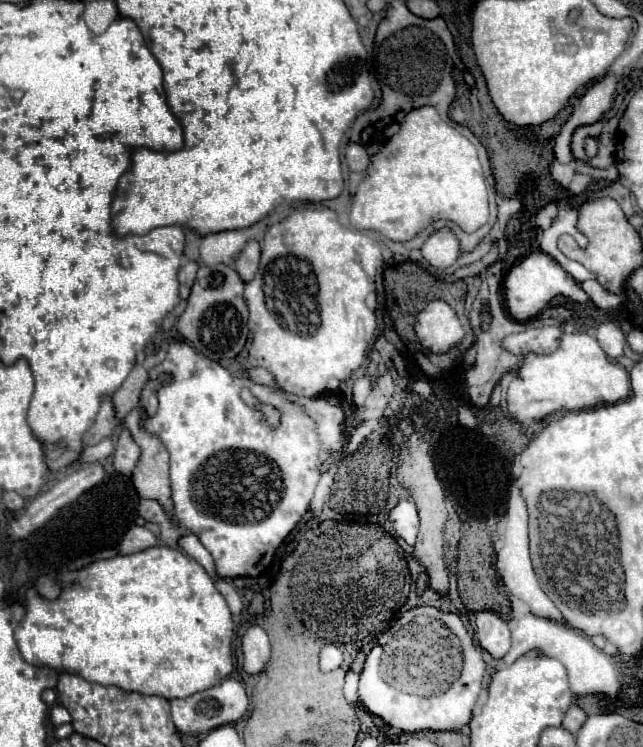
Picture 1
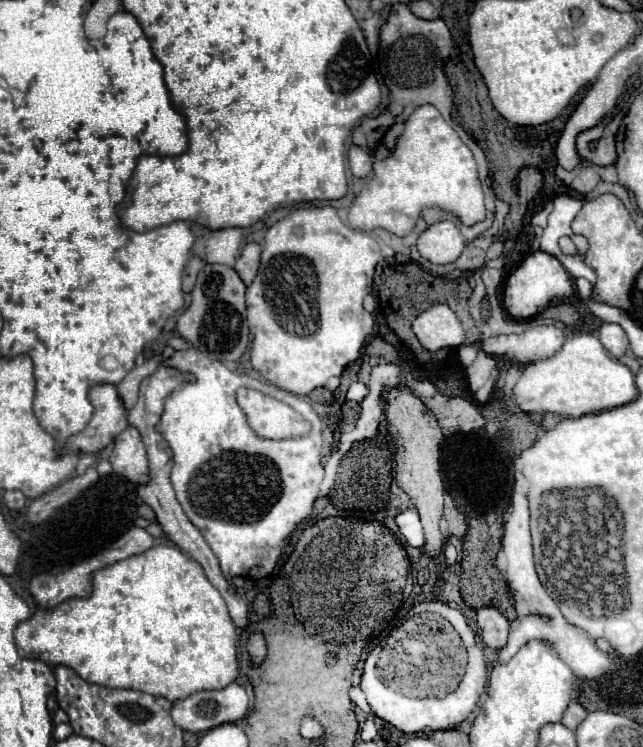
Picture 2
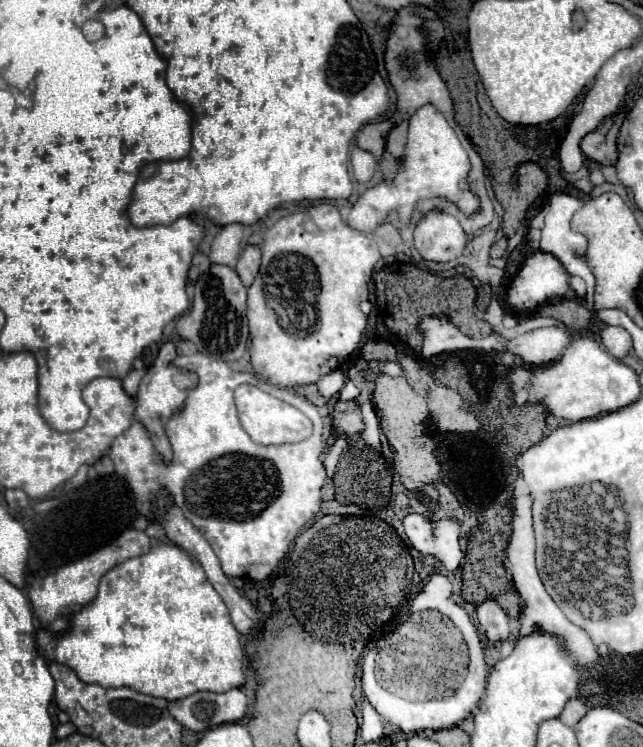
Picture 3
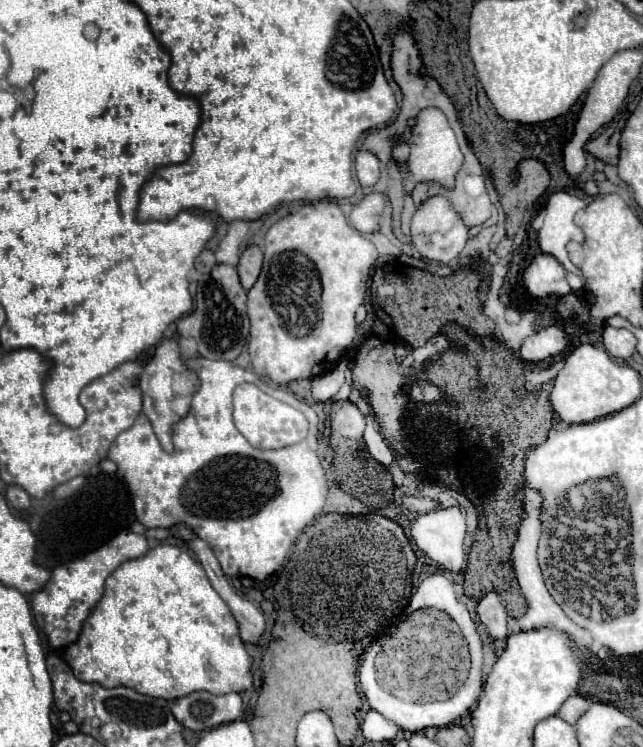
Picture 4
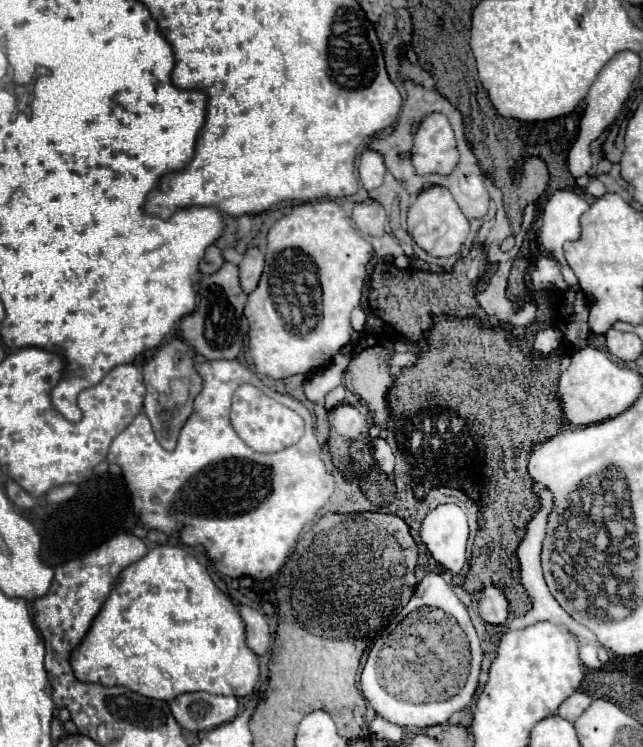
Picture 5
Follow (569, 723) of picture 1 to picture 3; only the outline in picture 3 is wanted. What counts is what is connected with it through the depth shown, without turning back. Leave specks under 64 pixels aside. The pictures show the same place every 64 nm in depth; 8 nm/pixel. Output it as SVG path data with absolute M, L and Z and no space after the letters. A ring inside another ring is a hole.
M572 698L572 700L568 700L564 712L560 714L560 720L562 720L564 724L568 724L570 728L574 728L574 726L584 718L586 712L588 712L588 706L586 706L580 698Z

